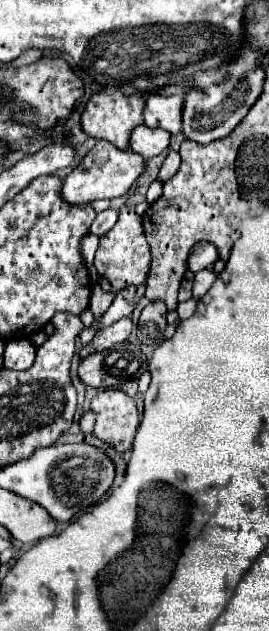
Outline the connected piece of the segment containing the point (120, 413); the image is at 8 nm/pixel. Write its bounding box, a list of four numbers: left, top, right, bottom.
[90,388,140,454]

